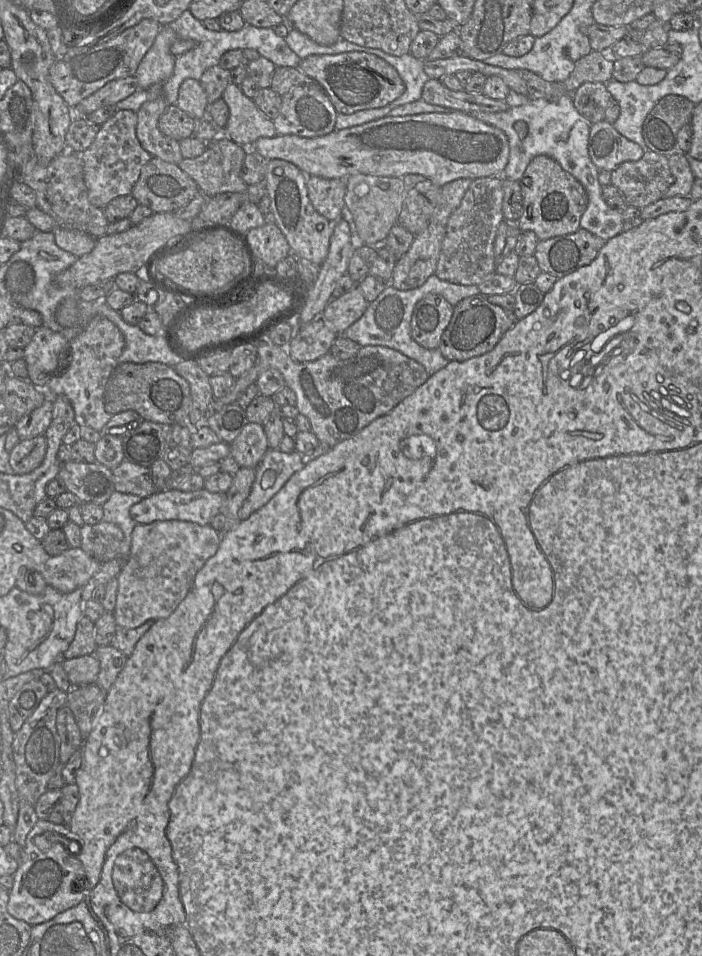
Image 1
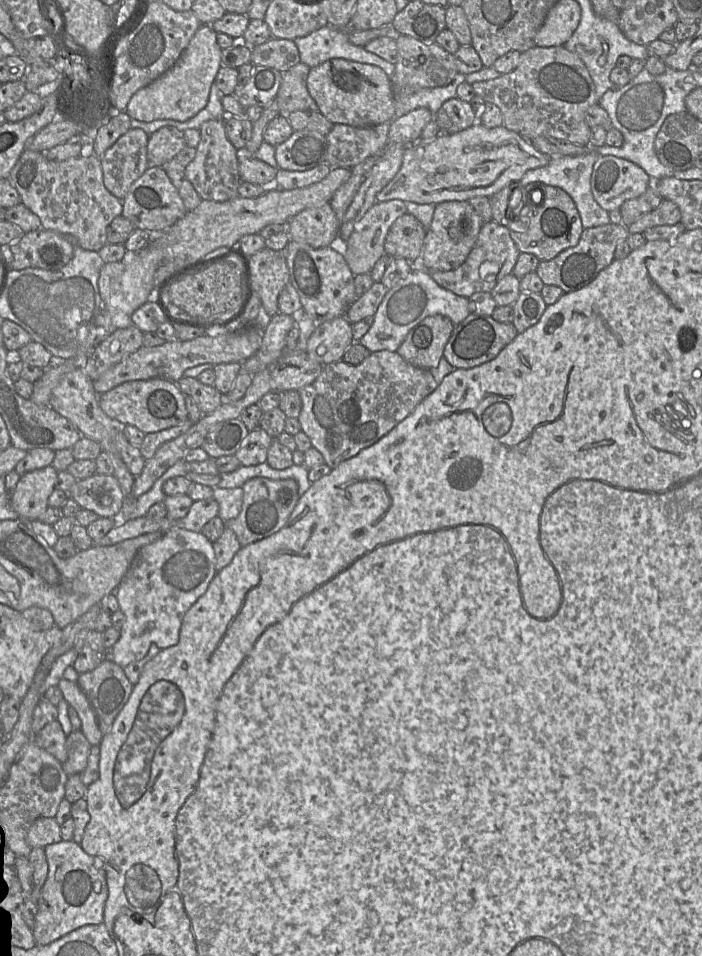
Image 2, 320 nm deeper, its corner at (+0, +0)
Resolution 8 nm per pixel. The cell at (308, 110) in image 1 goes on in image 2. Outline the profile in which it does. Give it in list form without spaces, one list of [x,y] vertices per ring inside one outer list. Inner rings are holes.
[[[315,130],[293,131],[283,143],[275,146],[278,168],[288,171],[306,171],[324,162],[326,136]]]

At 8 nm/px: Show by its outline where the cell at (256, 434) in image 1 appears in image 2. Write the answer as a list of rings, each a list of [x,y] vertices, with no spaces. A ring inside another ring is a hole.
[[[254,477],[247,480],[242,488],[241,512],[235,519],[226,522],[226,527],[233,530],[240,545],[244,547],[278,532],[288,521],[300,496],[298,484],[293,479],[271,480],[265,477]]]

